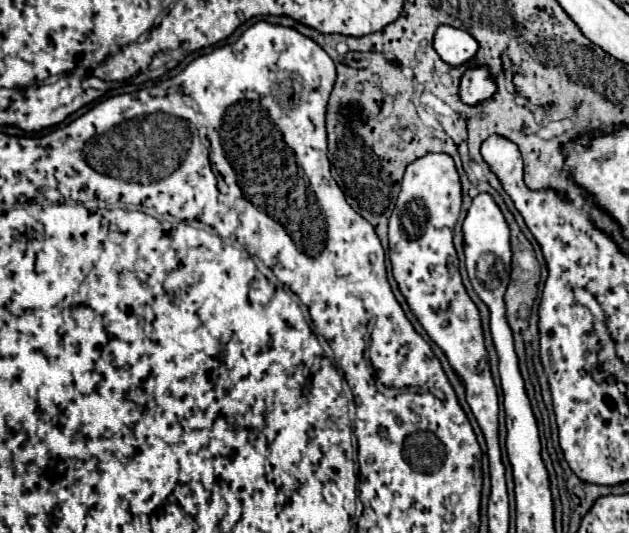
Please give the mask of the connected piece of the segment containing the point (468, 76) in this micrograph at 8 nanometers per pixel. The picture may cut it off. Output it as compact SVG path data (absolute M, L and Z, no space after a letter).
M470 67L466 69L462 83L460 83L460 97L468 105L476 105L484 99L490 99L496 91L496 85L484 67Z

